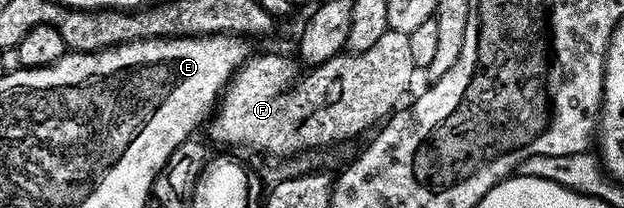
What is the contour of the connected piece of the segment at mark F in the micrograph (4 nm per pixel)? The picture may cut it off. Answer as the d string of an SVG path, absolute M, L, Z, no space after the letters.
M392 30L385 31L378 41L365 51L345 51L327 61L310 66L306 70L309 72L294 87L293 78L296 77L297 71L287 56L261 55L255 59L246 62L237 72L231 85L225 88L223 102L212 116L208 127L210 126L210 133L219 142L229 147L248 146L257 151L270 151L274 157L313 153L316 147L329 147L332 143L351 139L373 125L375 127L388 118L400 104L399 99L406 93L413 75L417 73L412 60L409 35Z

